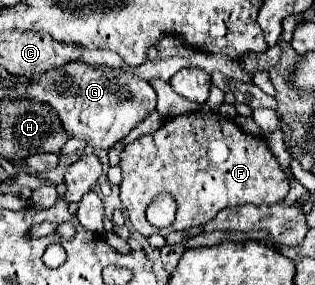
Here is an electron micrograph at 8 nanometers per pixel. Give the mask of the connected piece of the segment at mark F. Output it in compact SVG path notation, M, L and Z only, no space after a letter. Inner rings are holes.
M189 112L167 118L157 132L127 144L119 166L123 170L123 208L133 228L143 236L167 236L177 230L203 226L213 220L219 210L229 206L277 204L289 192L287 176L271 154L265 138L243 132L233 120L219 112ZM159 194L171 194L177 202L175 222L167 228L155 228L145 218L147 206Z

